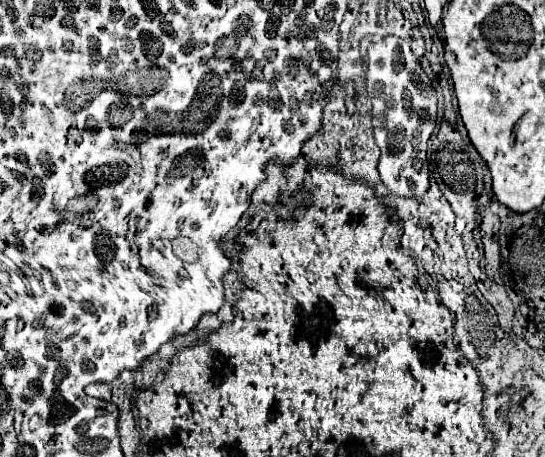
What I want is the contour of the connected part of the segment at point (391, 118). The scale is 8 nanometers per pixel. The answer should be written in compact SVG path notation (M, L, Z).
M384 36L368 48L366 92L372 100L374 138L380 146L378 172L386 190L402 198L422 198L430 190L430 164L426 158L428 138L438 120L440 106L432 78L424 72L410 48L410 40L400 36Z

